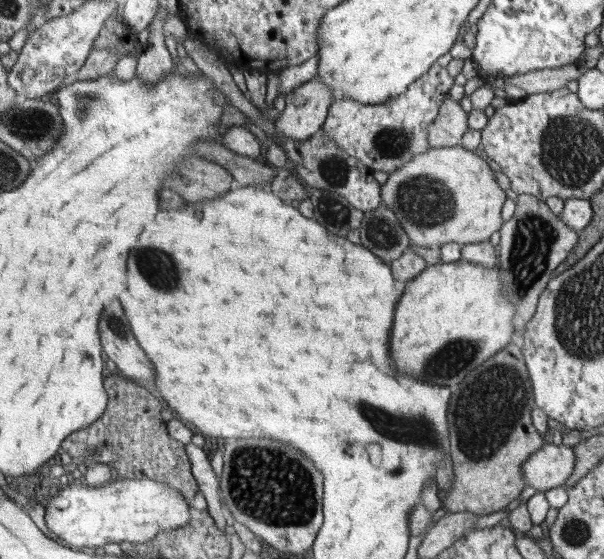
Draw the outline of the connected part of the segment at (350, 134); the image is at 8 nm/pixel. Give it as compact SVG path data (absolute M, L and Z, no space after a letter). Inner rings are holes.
M435 63L421 79L410 84L405 93L386 104L366 106L344 97L336 98L329 106L320 132L370 171L378 170L390 175L430 148L427 129L439 115L454 80L447 67Z

